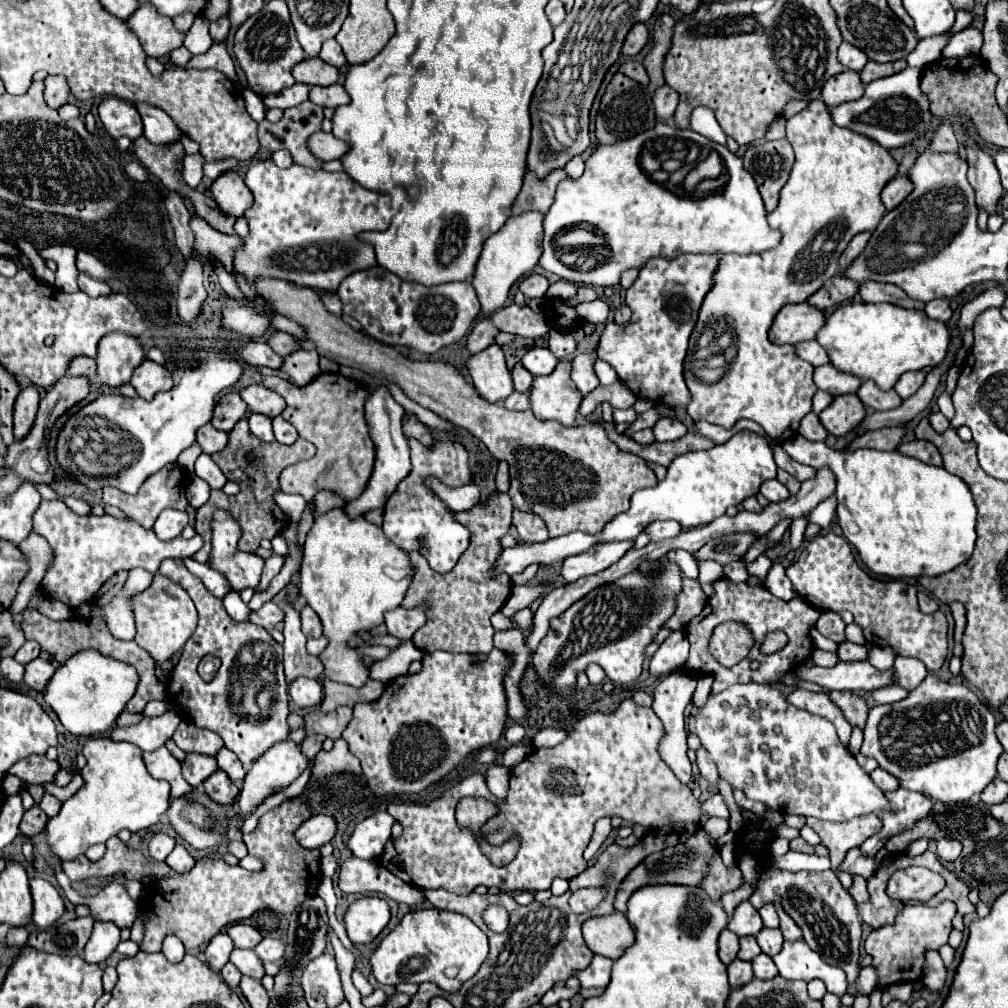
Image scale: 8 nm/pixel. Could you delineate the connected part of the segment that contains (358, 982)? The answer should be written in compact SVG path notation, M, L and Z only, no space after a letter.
M353 971L353 985L357 987L357 991L361 993L361 997L369 997L373 993L373 987L369 985L369 981L359 973L359 971Z

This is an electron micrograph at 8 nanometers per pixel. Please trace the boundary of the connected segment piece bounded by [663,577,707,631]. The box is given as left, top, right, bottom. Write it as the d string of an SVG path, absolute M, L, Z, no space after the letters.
M683 577L683 587L681 593L675 597L675 613L671 615L671 619L667 619L663 623L663 629L671 629L671 631L683 631L685 625L701 615L703 607L705 607L705 593L701 589L701 583L697 579L689 579Z

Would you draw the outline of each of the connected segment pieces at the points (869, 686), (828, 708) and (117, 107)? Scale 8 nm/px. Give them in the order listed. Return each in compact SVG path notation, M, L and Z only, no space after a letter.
M839 661L835 667L801 667L795 671L797 681L811 681L821 685L823 689L847 689L847 691L873 691L885 685L891 685L891 669L879 671L869 661L843 663Z
M795 689L787 695L787 701L793 703L795 707L799 709L805 709L813 715L819 715L819 717L825 717L829 719L837 733L839 733L839 739L843 745L849 745L849 737L851 737L851 723L843 717L841 709L829 699L827 693L811 693L807 689Z
M107 97L99 105L99 117L107 133L113 139L119 139L119 137L137 139L143 135L143 121L133 103L127 103L115 97Z

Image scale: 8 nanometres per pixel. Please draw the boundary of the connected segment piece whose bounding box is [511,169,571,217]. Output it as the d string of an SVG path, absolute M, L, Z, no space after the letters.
M553 169L543 179L539 179L533 171L527 171L521 195L515 199L515 203L511 207L511 215L517 217L527 211L539 211L539 213L547 215L547 211L553 203L553 197L555 197L557 183L561 183L565 179L571 179L565 169Z

